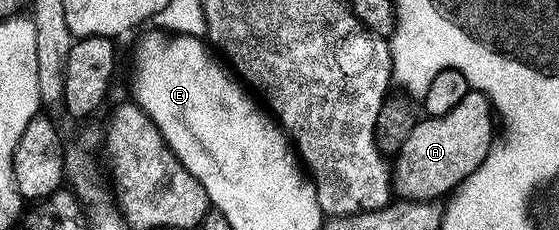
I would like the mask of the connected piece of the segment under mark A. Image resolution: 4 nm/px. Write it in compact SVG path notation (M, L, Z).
M469 89L450 113L442 113L442 117L430 115L417 121L394 156L396 164L393 162L390 167L390 182L395 194L404 201L436 201L439 195L444 197L456 190L482 161L486 161L491 151L494 142L492 115L494 119L491 99L482 91Z

